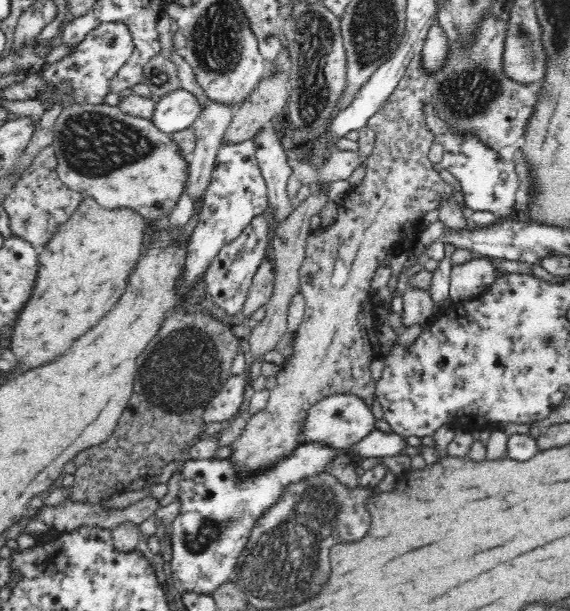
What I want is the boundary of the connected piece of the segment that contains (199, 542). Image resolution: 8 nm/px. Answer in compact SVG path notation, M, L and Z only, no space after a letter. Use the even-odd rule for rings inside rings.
M317 442L300 444L297 445L294 452L286 460L280 460L276 466L272 466L264 474L256 474L256 476L250 476L250 478L237 478L231 462L227 458L221 461L216 461L214 458L199 461L190 459L182 464L179 467L178 493L181 498L181 506L178 516L170 524L174 526L171 534L171 565L175 588L182 594L196 592L212 595L221 584L226 583L226 580L230 578L230 574L235 571L238 562L237 558L245 549L252 527L256 525L260 516L264 514L263 512L277 501L282 488L286 487L287 484L318 474L322 470L327 470L327 464L334 455L346 452L346 450L324 448Z

